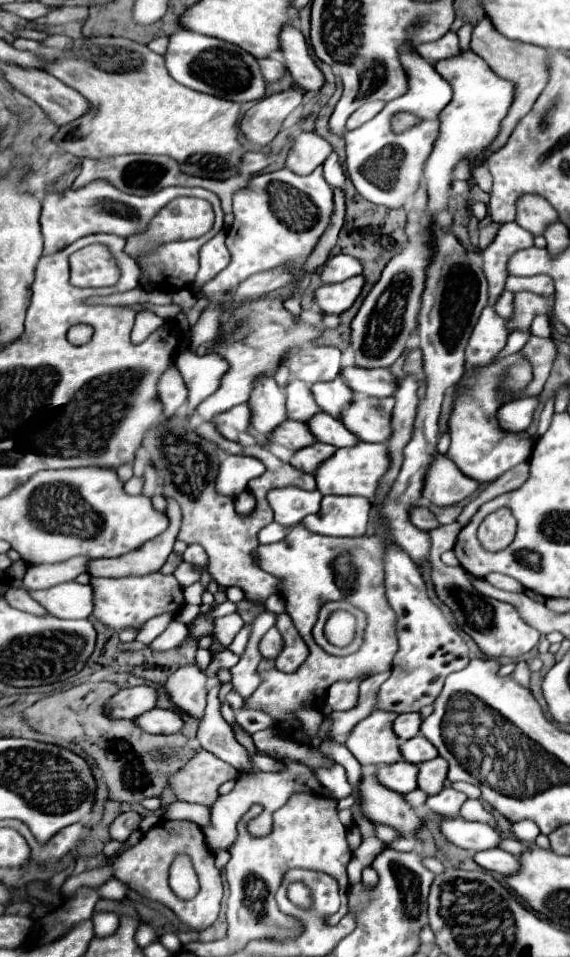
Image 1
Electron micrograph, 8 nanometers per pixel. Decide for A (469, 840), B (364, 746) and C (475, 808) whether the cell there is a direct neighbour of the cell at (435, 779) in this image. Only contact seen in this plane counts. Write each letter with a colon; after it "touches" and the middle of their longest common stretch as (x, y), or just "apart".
A: apart
B: apart
C: apart

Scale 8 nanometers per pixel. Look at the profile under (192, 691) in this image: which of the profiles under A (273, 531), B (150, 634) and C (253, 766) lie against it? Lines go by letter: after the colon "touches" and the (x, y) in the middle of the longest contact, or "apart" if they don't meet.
A: apart
B: apart
C: touches (205, 705)

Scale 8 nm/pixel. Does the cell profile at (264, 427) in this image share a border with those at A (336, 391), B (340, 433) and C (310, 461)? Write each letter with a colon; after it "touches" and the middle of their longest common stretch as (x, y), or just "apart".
A: apart
B: apart
C: apart

